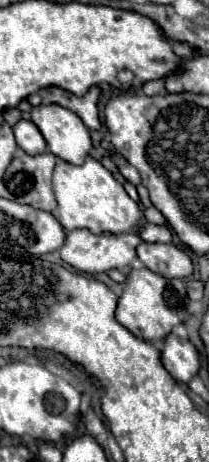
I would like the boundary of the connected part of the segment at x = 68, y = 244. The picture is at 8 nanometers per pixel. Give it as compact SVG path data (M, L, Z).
M69 230L65 232L65 242L59 248L61 260L71 264L75 270L85 272L85 274L97 274L97 272L107 272L111 268L119 268L123 272L129 272L131 262L137 258L137 246L141 244L142 239L138 234L130 232L117 236L95 236L89 230Z

